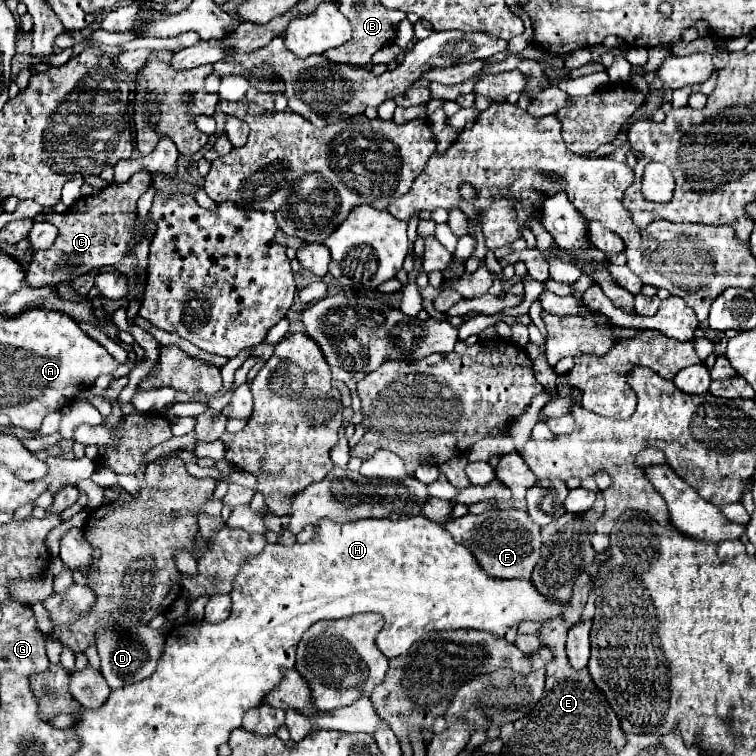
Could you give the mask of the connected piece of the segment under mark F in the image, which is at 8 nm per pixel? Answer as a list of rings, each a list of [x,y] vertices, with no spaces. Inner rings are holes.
[[[486,510],[484,514],[466,514],[456,520],[442,524],[446,532],[458,542],[472,550],[472,556],[480,568],[492,578],[530,578],[540,558],[540,528],[522,510]]]

